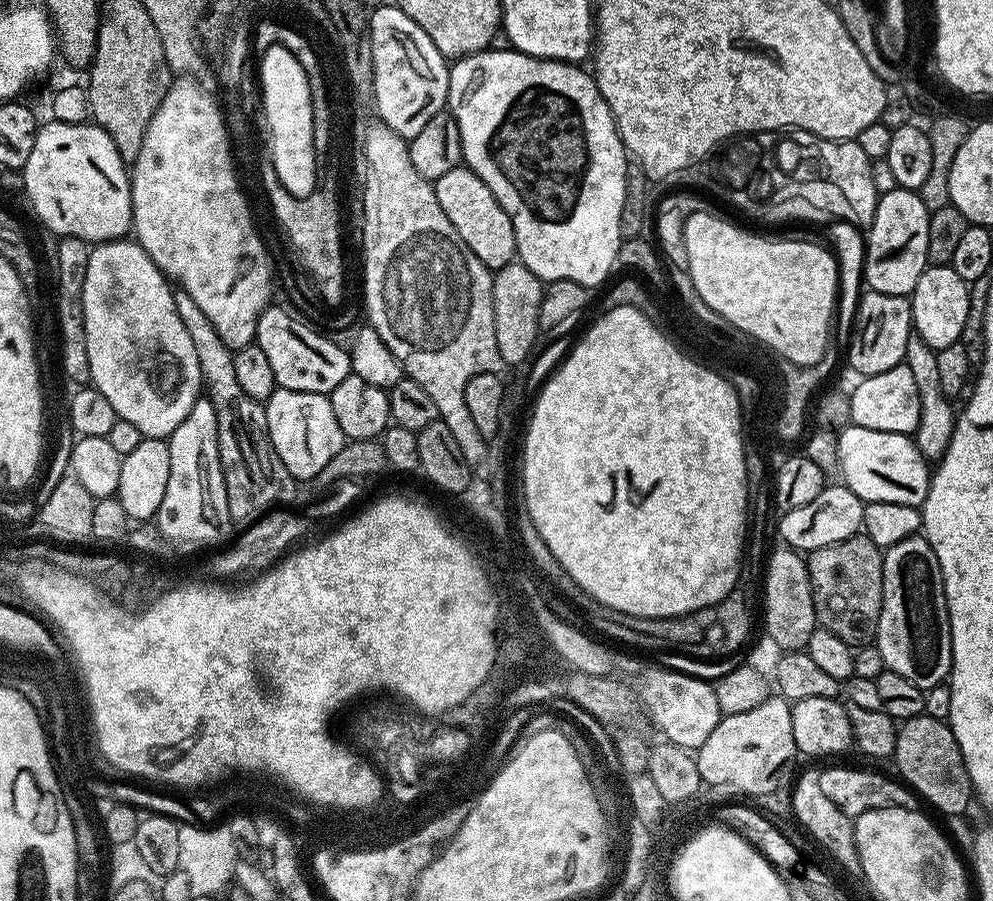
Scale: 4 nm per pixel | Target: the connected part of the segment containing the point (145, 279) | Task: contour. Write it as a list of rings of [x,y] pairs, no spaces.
[[[119,238],[116,240],[105,240],[103,242],[97,243],[90,251],[90,262],[86,266],[86,274],[84,275],[84,329],[86,330],[86,354],[90,358],[90,370],[88,375],[90,377],[91,383],[95,388],[102,394],[106,394],[106,399],[109,400],[110,406],[114,406],[117,417],[119,419],[125,420],[126,422],[133,423],[134,426],[138,426],[138,430],[142,430],[142,434],[145,438],[149,440],[162,440],[171,436],[174,430],[178,430],[178,426],[182,424],[186,418],[186,414],[190,412],[192,406],[198,395],[200,388],[202,390],[202,377],[200,375],[200,363],[198,362],[198,354],[194,350],[194,342],[190,342],[190,334],[186,334],[186,326],[182,326],[182,318],[178,318],[178,310],[174,306],[174,298],[172,297],[172,288],[170,284],[164,281],[165,273],[162,271],[159,264],[155,264],[153,260],[146,254],[146,250],[139,244],[135,239],[132,238]]]

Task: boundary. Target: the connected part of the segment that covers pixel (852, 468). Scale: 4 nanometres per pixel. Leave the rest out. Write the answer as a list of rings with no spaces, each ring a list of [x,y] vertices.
[[[854,423],[839,429],[835,437],[838,475],[844,487],[859,500],[898,502],[920,508],[928,496],[930,464],[916,449],[915,439],[903,432],[870,430]]]

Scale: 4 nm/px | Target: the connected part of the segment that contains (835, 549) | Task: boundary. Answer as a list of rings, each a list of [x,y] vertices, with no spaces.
[[[857,534],[834,546],[822,546],[807,553],[808,577],[812,583],[812,601],[816,623],[830,630],[850,646],[868,646],[875,641],[882,610],[882,570],[884,552],[870,538]]]

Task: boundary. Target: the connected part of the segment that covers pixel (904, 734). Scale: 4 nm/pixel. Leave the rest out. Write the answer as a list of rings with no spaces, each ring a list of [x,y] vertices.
[[[926,715],[903,721],[896,734],[894,763],[900,767],[899,775],[911,791],[919,794],[927,803],[929,800],[938,811],[948,816],[966,811],[968,803],[974,800],[971,774],[951,727],[945,721]]]

